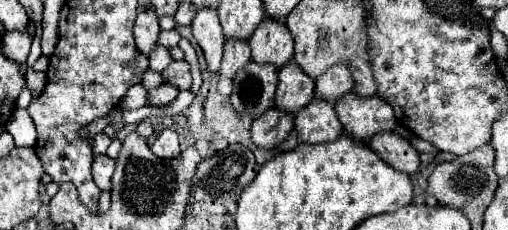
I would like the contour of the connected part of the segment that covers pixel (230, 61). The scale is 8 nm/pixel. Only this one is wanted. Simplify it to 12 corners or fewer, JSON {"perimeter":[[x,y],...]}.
{"perimeter":[[226,40],[220,76],[234,78],[250,62],[250,46]]}

